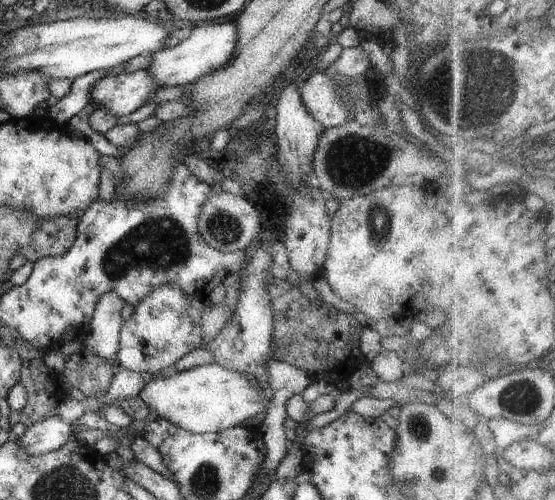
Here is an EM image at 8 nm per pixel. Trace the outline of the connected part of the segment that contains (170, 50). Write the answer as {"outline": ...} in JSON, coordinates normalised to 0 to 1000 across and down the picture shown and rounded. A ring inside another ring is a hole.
{"outline":[[[398,44],[396,48],[377,48],[346,58],[342,72],[326,84],[312,82],[308,90],[290,94],[277,106],[272,106],[272,124],[263,142],[279,158],[279,164],[290,172],[333,172],[346,166],[368,148],[384,144],[398,136],[422,110],[427,88],[427,54],[420,44]]]}

